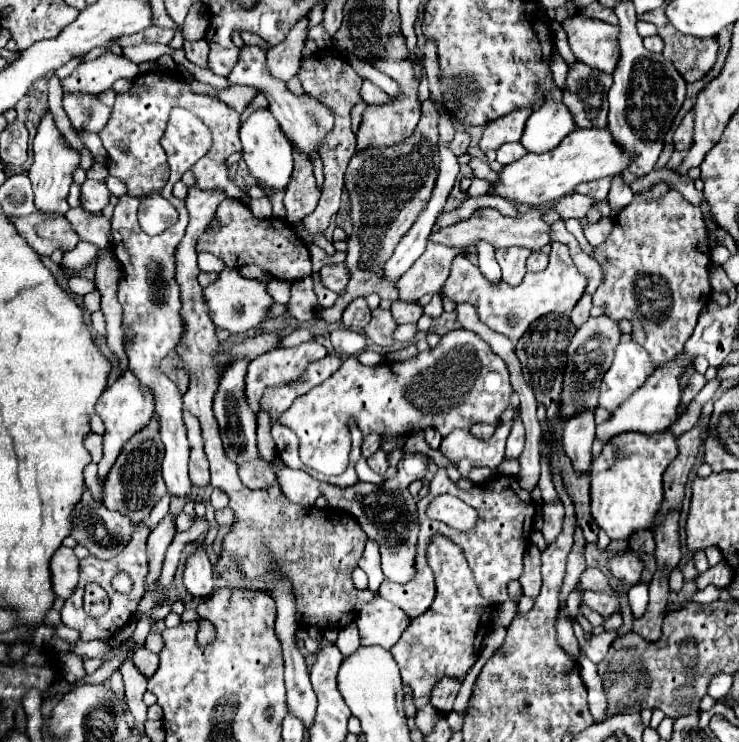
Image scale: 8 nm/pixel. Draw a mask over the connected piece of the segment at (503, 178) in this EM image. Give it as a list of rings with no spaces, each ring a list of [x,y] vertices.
[[[573,130],[559,148],[545,154],[525,154],[523,158],[505,164],[499,172],[497,184],[491,186],[489,194],[505,198],[509,202],[541,206],[555,202],[567,194],[573,194],[581,182],[599,180],[605,176],[615,176],[629,166],[631,156],[625,154],[611,138],[609,130]]]

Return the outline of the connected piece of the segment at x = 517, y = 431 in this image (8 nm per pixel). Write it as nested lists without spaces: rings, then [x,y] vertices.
[[[517,408],[515,412],[511,433],[506,441],[505,458],[516,459],[525,443],[525,428],[520,418],[520,409]]]

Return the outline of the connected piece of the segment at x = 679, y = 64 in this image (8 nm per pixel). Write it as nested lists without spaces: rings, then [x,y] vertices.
[[[665,6],[639,14],[639,20],[647,20],[657,26],[657,34],[663,38],[665,48],[663,56],[673,62],[685,82],[695,82],[703,78],[717,58],[717,40],[715,38],[697,38],[681,34],[665,16]]]

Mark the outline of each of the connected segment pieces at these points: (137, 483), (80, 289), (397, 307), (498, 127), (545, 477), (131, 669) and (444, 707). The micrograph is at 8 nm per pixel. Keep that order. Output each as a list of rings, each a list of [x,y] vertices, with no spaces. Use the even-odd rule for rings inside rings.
[[[153,418],[153,422],[147,428],[143,428],[139,434],[135,434],[127,442],[127,448],[123,448],[123,452],[119,454],[103,486],[103,494],[105,494],[103,504],[109,510],[117,510],[129,516],[135,524],[143,522],[151,514],[153,506],[161,500],[161,496],[167,494],[167,486],[163,484],[163,476],[159,472],[161,462],[163,462],[163,442],[159,440],[157,422]]]
[[[71,278],[67,286],[69,286],[69,292],[75,296],[83,296],[83,294],[95,290],[95,284],[91,284],[89,280],[83,280],[83,278]]]
[[[397,300],[391,306],[391,314],[393,314],[393,318],[395,318],[397,324],[407,324],[407,322],[415,324],[423,316],[423,306],[419,306],[419,304],[407,304],[407,302],[399,302]]]
[[[521,108],[521,110],[511,112],[509,116],[503,116],[501,120],[487,124],[483,138],[479,142],[479,148],[481,150],[487,150],[487,148],[497,150],[505,142],[517,142],[523,134],[525,120],[529,118],[531,112],[533,112],[533,108]]]
[[[541,452],[541,475],[538,486],[541,490],[542,500],[544,503],[549,503],[559,499],[551,479],[547,456],[543,456],[543,452]]]
[[[127,658],[121,664],[121,674],[123,674],[123,682],[125,682],[125,696],[127,696],[127,704],[129,710],[135,718],[137,724],[143,724],[147,720],[147,706],[143,704],[143,694],[147,690],[147,676],[143,676],[139,672],[139,668],[133,664],[131,658]]]
[[[447,676],[445,680],[439,680],[439,684],[435,684],[435,688],[431,690],[431,704],[443,714],[451,712],[459,688],[461,688],[461,680],[453,680],[451,676]]]

